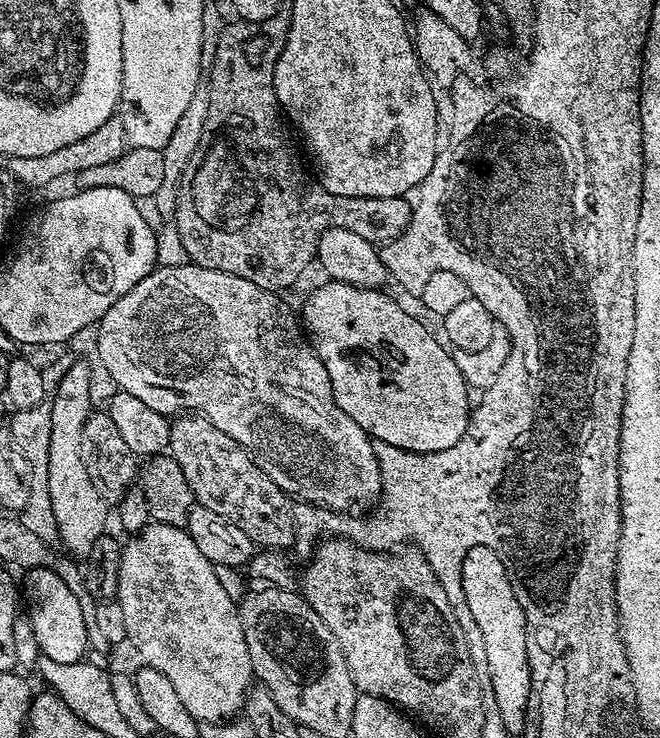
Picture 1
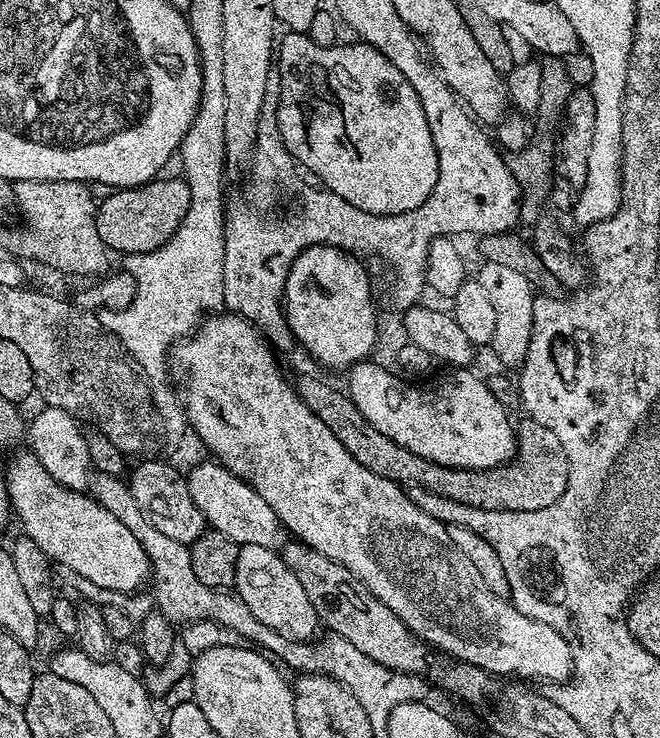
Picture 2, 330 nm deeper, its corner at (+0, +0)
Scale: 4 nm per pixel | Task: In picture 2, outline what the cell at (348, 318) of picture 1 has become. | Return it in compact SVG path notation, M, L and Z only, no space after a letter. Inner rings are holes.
M367 358L347 369L346 391L354 406L362 410L366 422L374 426L374 430L386 434L386 438L398 442L398 446L406 446L406 450L426 458L431 464L481 472L506 464L515 456L517 433L514 424L508 421L508 412L503 402L474 373L468 371L472 370L453 371L456 373L449 380L433 388L415 388L412 384L403 384L392 373L394 371Z

